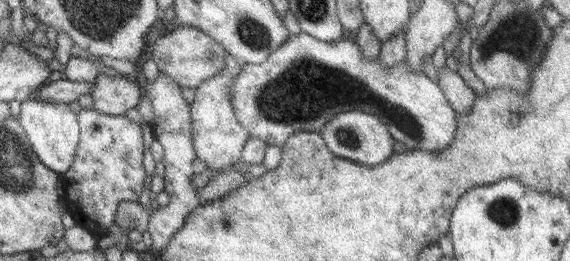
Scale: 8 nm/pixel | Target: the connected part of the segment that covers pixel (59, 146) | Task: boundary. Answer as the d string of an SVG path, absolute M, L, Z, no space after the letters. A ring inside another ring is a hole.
M32 97L20 106L17 121L21 123L30 140L30 146L40 161L56 173L65 174L74 163L77 149L81 143L81 126L78 115L66 102L47 102Z

